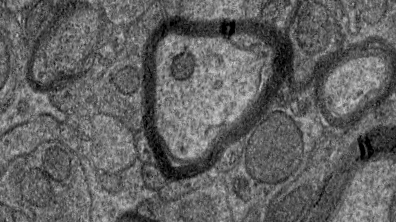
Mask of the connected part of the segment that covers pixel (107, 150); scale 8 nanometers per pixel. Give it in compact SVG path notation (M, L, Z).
M97 112L91 118L93 127L93 144L89 158L100 173L120 174L137 159L134 132L118 118Z

